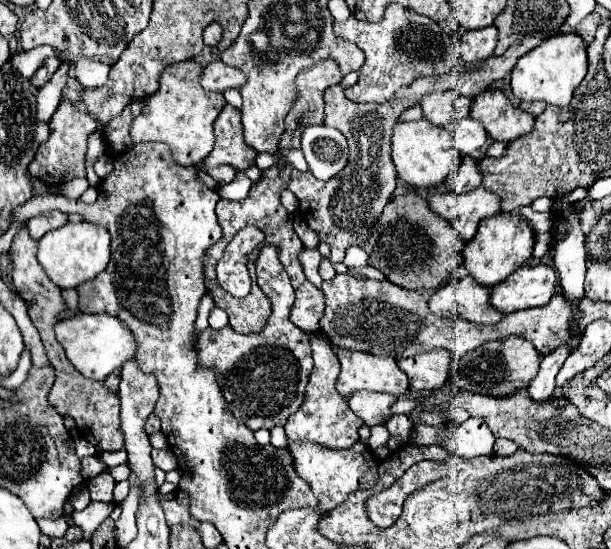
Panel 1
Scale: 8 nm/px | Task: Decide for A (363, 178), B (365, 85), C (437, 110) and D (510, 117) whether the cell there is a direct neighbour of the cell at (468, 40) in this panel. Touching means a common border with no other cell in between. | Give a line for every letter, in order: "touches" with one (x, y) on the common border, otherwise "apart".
A: touches (484, 59)
B: touches (457, 52)
C: apart
D: apart

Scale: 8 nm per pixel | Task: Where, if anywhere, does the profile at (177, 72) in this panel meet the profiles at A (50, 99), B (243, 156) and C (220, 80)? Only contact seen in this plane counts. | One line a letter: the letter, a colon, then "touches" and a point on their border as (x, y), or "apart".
A: apart
B: touches (213, 133)
C: touches (204, 87)

